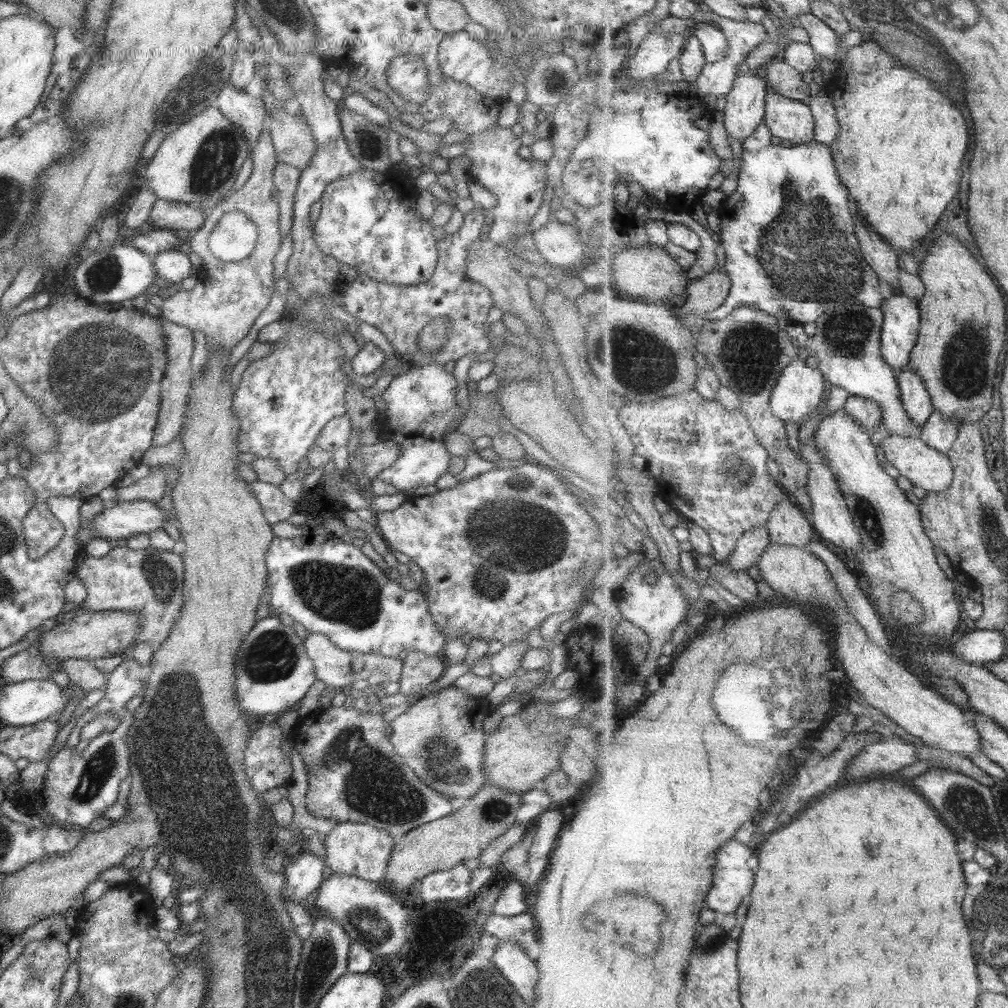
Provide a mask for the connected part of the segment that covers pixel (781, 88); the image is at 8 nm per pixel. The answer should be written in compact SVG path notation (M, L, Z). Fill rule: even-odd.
M772 60L763 67L764 77L770 87L779 94L809 104L812 100L811 90L807 82L803 82L803 76L796 68L786 61Z

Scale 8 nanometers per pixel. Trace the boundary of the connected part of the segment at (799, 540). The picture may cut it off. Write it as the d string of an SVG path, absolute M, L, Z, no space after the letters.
M790 495L774 508L766 525L772 544L807 547L817 537L809 515L794 503Z

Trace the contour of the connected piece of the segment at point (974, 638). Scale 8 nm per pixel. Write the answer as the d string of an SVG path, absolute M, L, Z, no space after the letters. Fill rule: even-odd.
M974 628L952 648L957 658L971 664L989 667L1006 656L1005 637L999 630Z

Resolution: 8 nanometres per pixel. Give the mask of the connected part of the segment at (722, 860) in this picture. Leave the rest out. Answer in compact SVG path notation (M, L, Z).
M731 839L718 852L714 864L714 885L706 898L706 908L720 915L731 914L753 890L755 872L749 868L753 848Z

